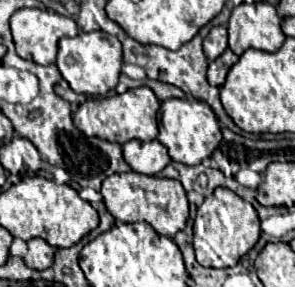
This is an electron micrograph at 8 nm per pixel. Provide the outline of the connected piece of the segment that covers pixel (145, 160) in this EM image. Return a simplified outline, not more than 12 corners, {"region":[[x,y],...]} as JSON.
{"region":[[158,141],[122,145],[126,163],[142,175],[160,173],[172,159]]}

